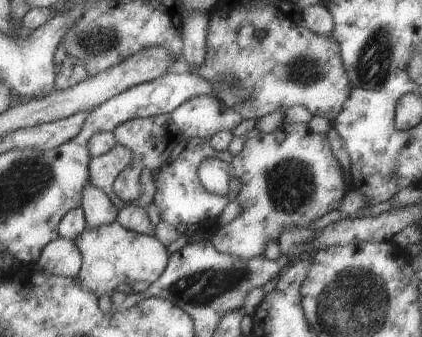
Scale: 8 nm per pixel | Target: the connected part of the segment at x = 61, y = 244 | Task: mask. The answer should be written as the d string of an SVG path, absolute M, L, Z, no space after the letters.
M59 237L46 245L35 263L45 274L55 274L75 280L83 260L74 241Z

